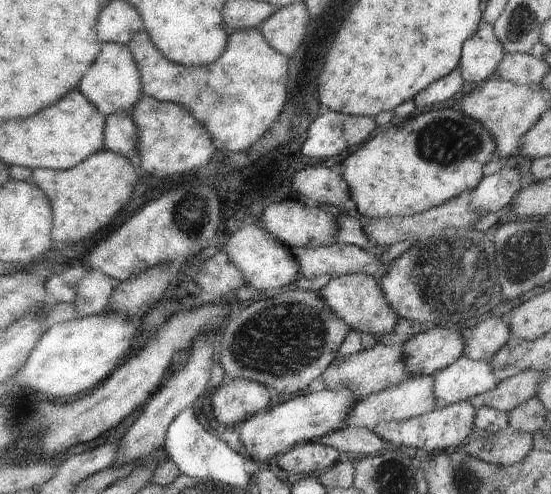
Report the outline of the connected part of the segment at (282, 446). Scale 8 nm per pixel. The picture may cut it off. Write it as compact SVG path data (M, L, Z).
M349 389L321 391L305 391L294 399L277 404L272 409L253 414L244 422L234 426L233 431L239 435L241 445L247 450L249 458L258 464L277 457L280 453L287 453L293 445L301 442L313 441L324 436L331 430L344 427L344 421L349 411L359 399Z

